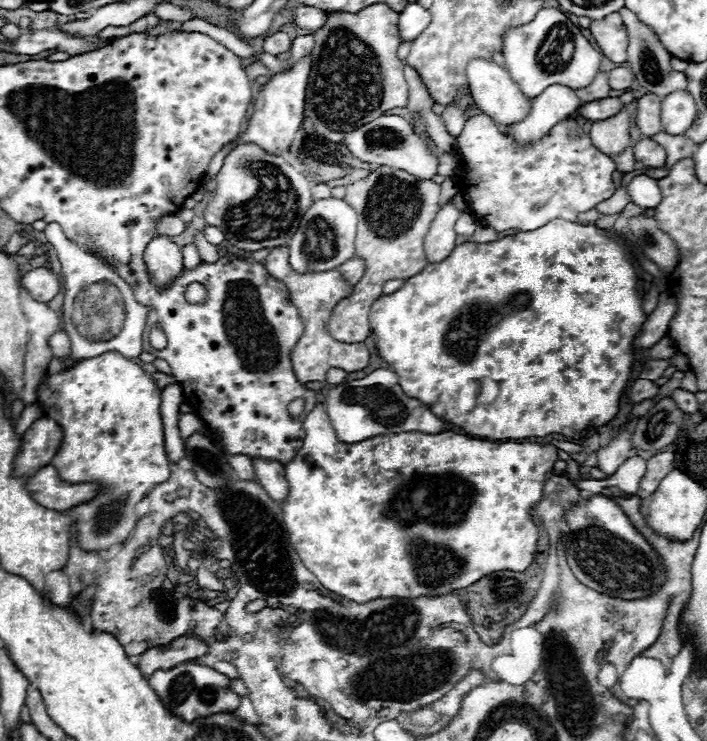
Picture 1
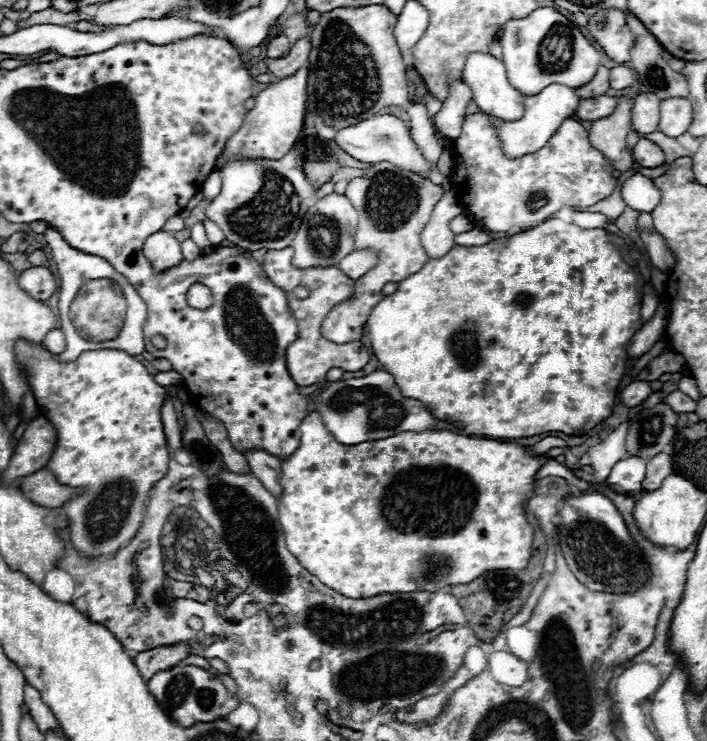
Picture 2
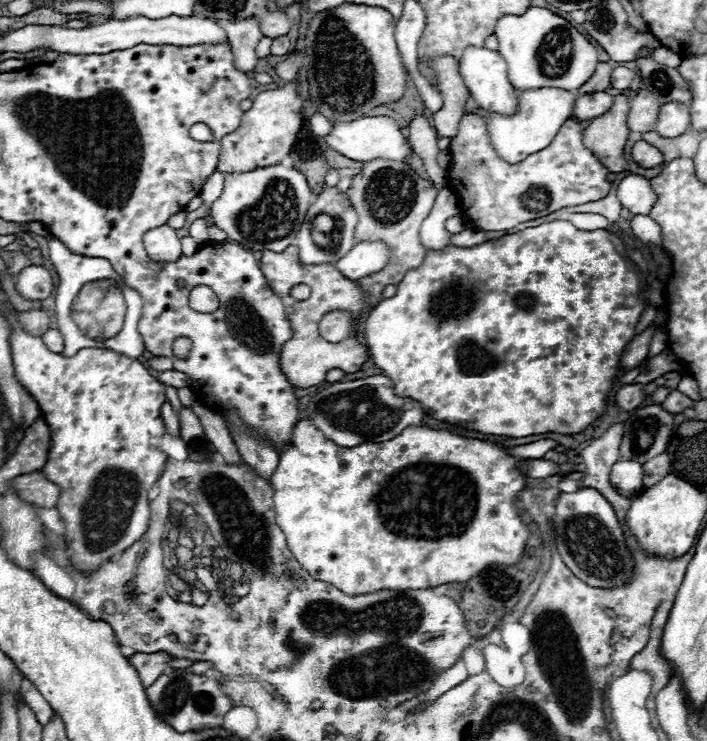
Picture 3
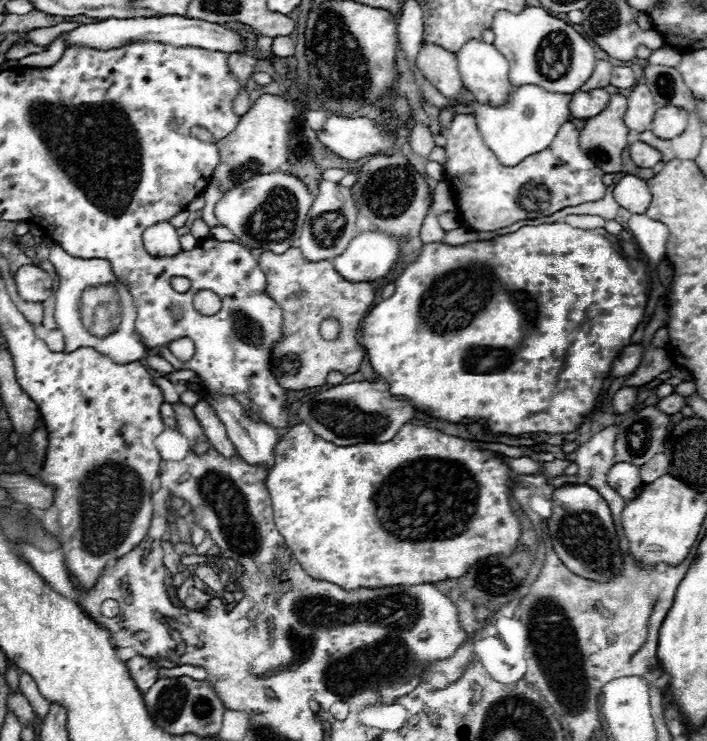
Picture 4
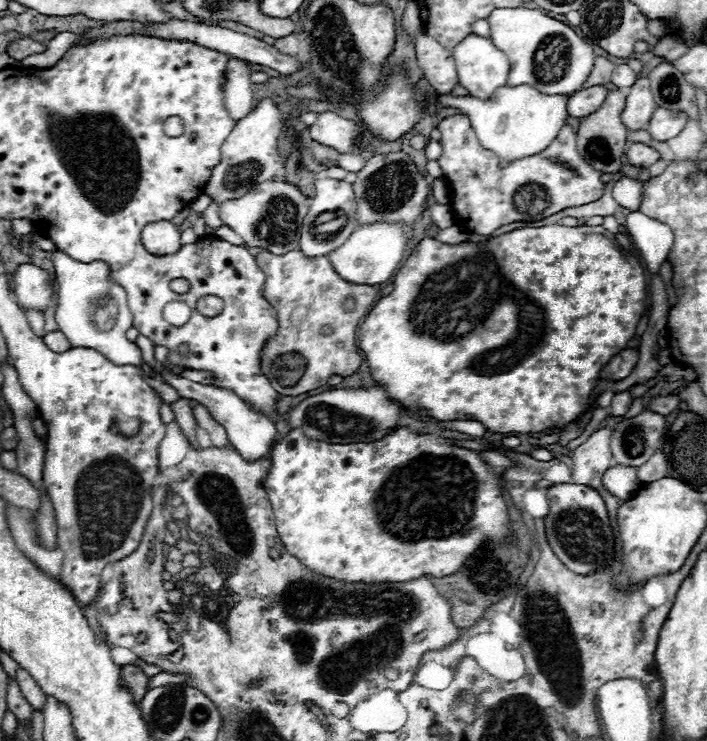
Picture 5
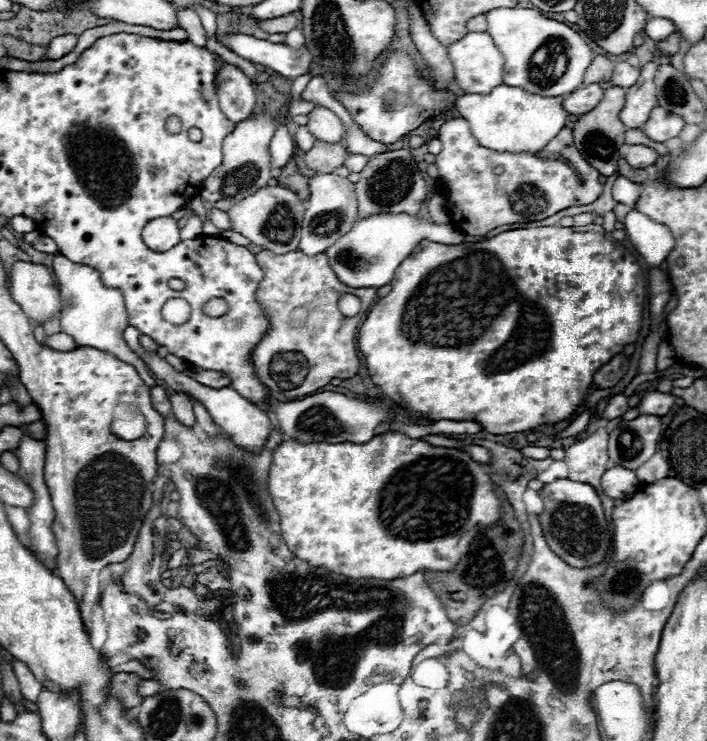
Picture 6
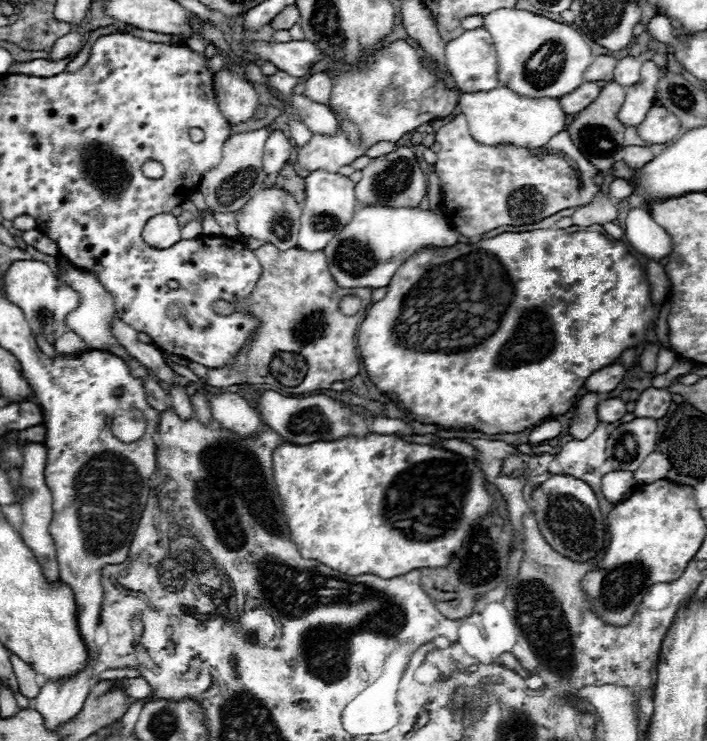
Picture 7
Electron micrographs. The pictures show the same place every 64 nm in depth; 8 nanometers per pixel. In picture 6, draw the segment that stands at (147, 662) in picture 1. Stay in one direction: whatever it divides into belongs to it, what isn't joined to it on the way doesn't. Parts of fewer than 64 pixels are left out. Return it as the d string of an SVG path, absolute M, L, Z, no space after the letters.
M120 672L112 678L112 696L120 698L126 708L134 708L142 702L142 698L138 694L140 682L142 682L142 678L138 674Z

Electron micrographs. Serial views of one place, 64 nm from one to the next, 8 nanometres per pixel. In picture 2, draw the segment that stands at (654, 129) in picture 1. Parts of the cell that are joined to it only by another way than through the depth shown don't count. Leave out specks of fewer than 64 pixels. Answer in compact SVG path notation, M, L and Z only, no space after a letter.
M648 92L636 96L632 108L632 128L640 134L652 134L658 130L658 122L660 122L660 98Z

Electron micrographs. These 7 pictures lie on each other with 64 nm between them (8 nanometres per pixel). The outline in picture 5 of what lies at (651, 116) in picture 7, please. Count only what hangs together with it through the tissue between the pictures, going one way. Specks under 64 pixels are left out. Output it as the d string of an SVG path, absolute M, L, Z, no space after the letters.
M656 108L648 128L650 128L652 138L656 138L660 142L666 142L666 140L678 136L682 132L682 128L686 126L686 122L688 122L688 116L684 112Z

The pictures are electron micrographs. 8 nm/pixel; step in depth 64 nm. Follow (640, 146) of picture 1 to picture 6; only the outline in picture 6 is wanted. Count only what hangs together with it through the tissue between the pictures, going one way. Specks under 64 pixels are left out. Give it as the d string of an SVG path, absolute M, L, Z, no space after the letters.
M634 144L634 146L628 146L628 152L624 158L634 168L646 168L646 166L652 166L660 158L660 154L656 154L656 150L648 148L648 146Z

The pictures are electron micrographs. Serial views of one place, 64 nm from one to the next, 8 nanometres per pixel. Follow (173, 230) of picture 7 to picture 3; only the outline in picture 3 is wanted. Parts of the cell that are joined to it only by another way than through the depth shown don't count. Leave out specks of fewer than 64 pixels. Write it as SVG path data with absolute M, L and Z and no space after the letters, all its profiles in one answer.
M168 224L144 234L144 248L154 262L176 262L182 256L180 238Z

